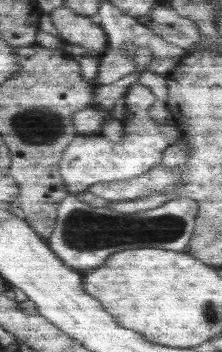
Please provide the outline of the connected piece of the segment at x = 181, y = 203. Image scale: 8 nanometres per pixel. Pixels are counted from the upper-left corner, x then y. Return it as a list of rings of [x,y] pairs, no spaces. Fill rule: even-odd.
[[[67,193],[66,198],[58,205],[55,228],[46,242],[66,266],[81,274],[88,274],[88,271],[100,268],[110,255],[122,250],[184,250],[194,232],[197,214],[198,203],[188,197],[176,197],[165,202],[162,207],[132,216],[109,208],[95,208],[78,200],[76,195]],[[146,240],[150,240],[150,244],[146,244]]]

